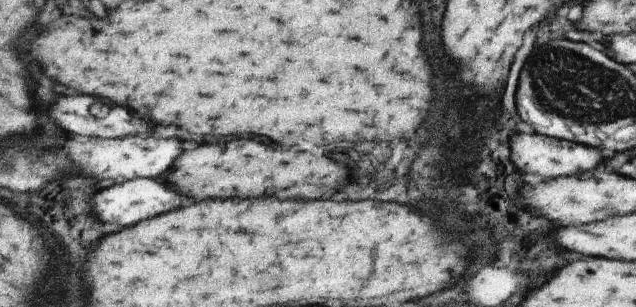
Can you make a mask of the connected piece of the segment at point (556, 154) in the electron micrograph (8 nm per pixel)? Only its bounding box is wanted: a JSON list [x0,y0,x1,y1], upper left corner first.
[511,134,603,178]

